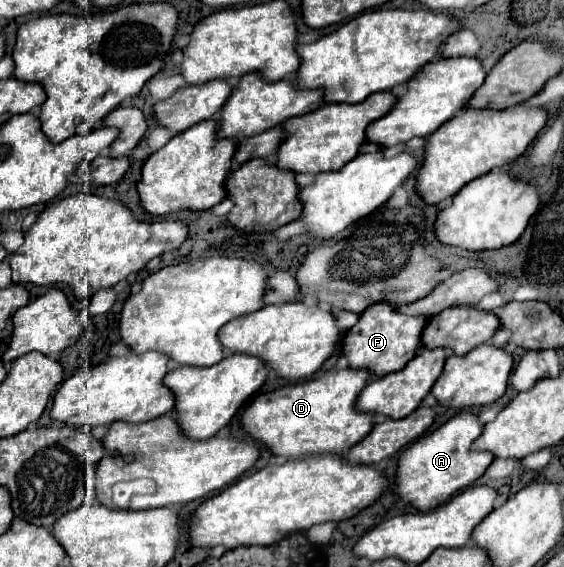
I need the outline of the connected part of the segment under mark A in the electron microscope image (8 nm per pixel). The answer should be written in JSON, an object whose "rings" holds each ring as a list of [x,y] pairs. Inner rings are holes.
{"rings":[[[463,412],[451,418],[447,424],[433,430],[431,434],[415,440],[399,456],[393,494],[401,502],[411,504],[417,510],[433,510],[445,504],[445,500],[449,500],[459,490],[471,486],[477,478],[485,474],[487,466],[493,462],[493,454],[471,450],[471,444],[481,434],[481,430],[483,426],[477,420],[477,416],[471,412]]]}

